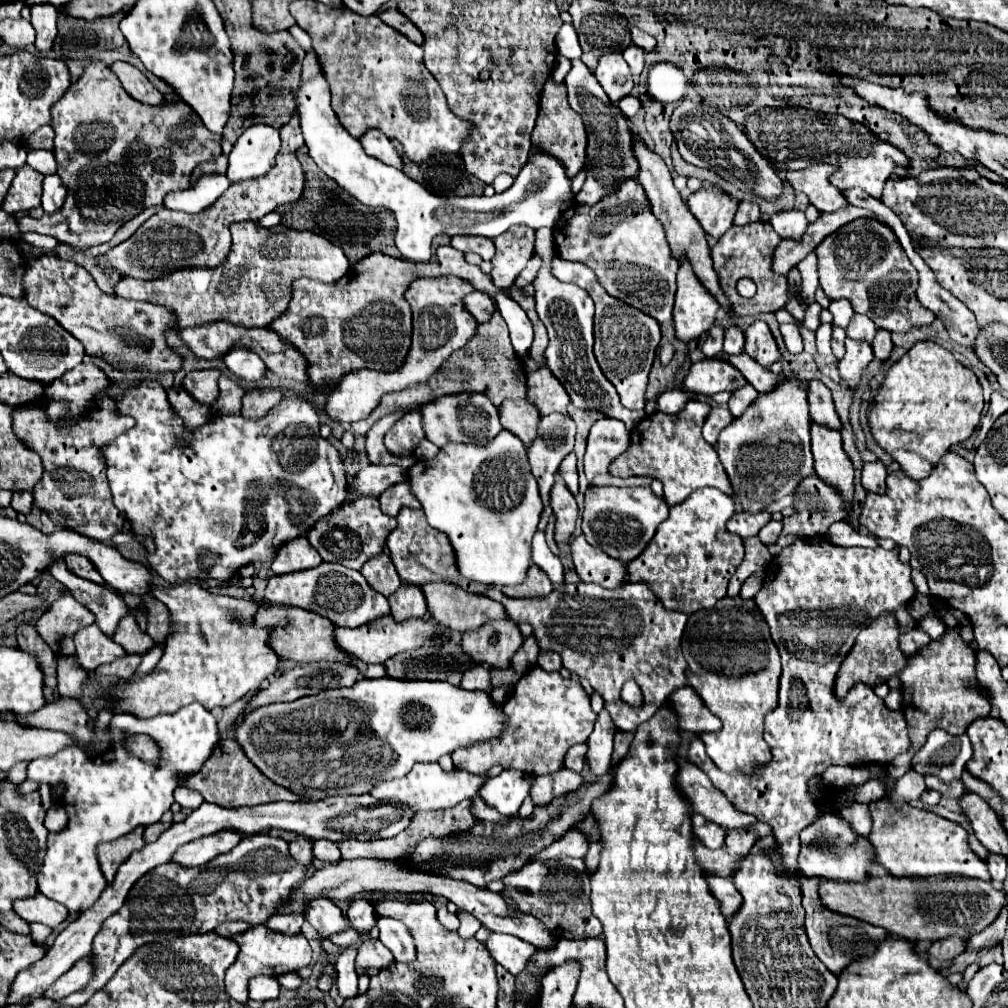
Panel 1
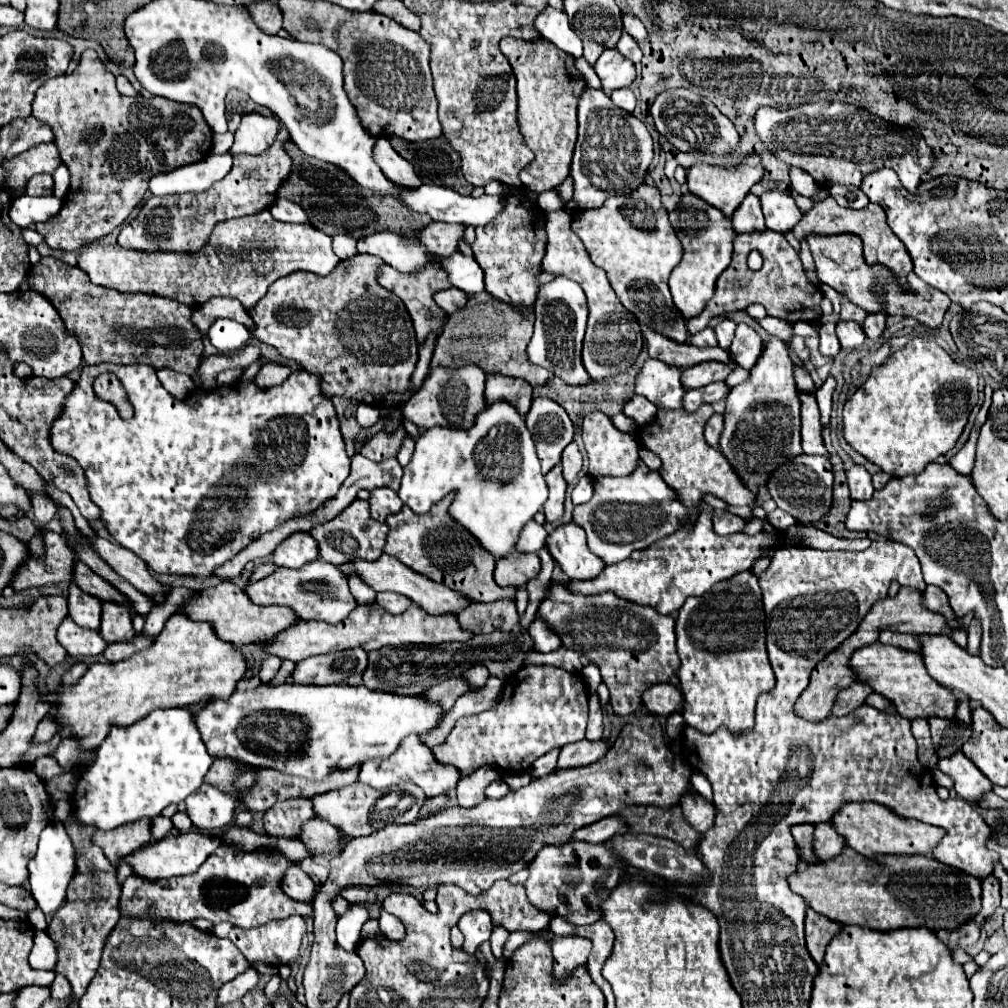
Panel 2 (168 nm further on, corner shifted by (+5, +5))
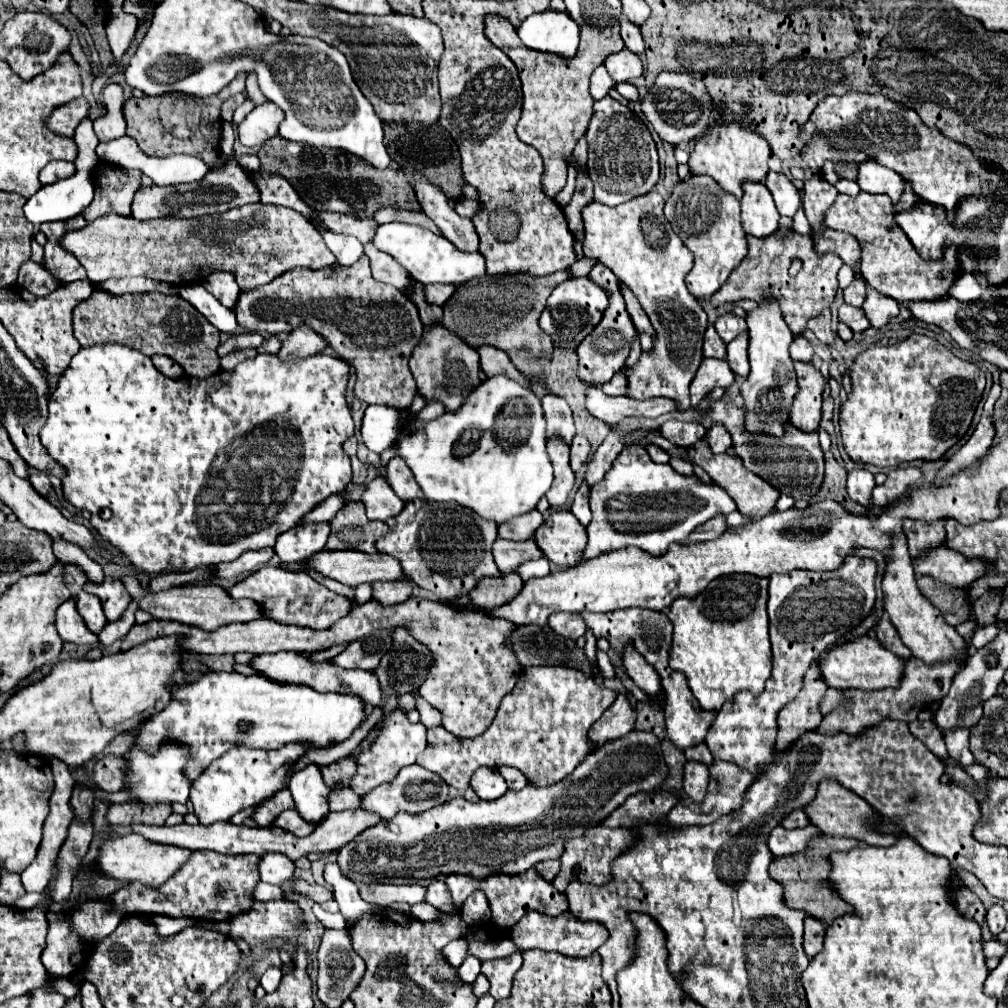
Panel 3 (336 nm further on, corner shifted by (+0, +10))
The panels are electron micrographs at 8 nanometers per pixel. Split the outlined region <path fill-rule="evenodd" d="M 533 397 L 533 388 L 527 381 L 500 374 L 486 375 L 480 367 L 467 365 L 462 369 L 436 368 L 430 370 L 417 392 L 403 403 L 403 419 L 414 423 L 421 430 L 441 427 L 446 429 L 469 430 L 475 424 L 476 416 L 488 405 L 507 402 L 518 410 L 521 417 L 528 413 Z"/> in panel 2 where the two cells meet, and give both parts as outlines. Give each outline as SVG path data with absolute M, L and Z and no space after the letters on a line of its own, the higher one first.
M476 365L462 369L436 368L430 370L417 392L403 403L403 419L414 423L421 430L441 427L469 430L475 424L476 416L489 405L485 401L486 373Z
M491 374L486 375L484 396L489 405L500 401L509 403L524 418L531 406L533 388L523 379Z

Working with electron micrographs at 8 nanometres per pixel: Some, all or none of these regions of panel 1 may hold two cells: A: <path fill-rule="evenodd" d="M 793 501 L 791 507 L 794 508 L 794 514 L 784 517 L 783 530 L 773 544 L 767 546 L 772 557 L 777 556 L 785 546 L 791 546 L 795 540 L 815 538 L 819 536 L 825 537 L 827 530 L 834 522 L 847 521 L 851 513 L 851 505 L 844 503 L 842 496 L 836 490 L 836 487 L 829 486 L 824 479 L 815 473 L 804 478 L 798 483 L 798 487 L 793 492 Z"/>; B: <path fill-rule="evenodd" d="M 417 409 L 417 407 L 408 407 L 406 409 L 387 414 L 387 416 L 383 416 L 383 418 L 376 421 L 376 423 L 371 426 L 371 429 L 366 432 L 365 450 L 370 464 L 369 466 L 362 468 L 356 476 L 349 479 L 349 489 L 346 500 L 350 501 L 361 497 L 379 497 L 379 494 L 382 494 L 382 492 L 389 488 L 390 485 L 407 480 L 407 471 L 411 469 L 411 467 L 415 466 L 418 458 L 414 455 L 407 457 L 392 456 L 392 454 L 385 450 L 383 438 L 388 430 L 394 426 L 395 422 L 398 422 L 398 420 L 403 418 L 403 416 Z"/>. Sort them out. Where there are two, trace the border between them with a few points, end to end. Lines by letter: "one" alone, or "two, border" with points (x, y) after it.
A: one
B: two, border (370, 464), (394, 463), (406, 471)

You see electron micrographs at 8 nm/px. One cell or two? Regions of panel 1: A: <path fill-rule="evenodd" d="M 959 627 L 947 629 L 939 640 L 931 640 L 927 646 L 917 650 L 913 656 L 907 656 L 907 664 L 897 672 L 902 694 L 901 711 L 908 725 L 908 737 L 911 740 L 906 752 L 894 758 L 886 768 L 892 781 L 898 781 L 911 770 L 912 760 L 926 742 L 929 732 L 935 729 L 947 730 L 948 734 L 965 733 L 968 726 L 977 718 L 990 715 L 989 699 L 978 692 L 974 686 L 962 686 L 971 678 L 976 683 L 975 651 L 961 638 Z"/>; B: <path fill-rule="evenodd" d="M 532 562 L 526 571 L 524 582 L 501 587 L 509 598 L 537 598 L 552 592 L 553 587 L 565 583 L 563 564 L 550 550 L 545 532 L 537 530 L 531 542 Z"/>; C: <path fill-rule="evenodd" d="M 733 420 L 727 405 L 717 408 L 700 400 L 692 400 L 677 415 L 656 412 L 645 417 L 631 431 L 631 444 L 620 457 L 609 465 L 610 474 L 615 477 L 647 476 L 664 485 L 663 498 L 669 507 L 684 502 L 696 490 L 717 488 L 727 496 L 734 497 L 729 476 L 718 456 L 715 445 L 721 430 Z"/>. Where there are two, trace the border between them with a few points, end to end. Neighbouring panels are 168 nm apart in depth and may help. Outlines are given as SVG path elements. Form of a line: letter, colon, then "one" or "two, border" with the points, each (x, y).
A: one
B: two, border (533, 562), (547, 575), (553, 586)
C: two, border (711, 408), (702, 424), (702, 436), (709, 444), (714, 446)

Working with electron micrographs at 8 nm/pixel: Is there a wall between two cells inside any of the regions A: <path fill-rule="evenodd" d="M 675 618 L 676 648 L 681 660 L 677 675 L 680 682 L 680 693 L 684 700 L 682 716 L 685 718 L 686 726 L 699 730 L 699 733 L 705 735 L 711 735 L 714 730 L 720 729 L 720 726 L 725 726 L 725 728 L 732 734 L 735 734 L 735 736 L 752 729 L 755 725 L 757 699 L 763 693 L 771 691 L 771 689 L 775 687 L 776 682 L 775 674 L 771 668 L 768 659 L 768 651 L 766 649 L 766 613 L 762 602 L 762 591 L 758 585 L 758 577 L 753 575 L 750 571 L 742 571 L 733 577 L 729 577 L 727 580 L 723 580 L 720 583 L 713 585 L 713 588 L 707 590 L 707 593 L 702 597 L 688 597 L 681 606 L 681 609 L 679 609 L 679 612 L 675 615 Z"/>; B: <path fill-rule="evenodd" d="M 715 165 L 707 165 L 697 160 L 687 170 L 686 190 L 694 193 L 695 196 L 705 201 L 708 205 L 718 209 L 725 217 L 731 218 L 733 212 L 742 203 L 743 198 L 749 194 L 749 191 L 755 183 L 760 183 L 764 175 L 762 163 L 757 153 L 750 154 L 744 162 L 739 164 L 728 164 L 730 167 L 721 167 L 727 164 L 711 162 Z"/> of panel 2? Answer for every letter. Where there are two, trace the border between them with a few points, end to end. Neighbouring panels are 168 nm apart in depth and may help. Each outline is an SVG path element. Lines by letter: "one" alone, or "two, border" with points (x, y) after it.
A: one
B: one

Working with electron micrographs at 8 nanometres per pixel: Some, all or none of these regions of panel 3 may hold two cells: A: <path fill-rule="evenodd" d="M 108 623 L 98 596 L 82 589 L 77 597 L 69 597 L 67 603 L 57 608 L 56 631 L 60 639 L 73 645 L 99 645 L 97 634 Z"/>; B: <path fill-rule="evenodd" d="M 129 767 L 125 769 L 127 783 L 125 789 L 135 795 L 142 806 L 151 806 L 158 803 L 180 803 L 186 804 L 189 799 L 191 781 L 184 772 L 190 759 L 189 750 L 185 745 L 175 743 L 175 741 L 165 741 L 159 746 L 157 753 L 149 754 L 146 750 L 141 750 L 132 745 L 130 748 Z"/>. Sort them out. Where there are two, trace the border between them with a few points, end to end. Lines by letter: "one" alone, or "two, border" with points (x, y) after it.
A: two, border (77, 597), (75, 604), (79, 615), (85, 625), (96, 634)
B: one

